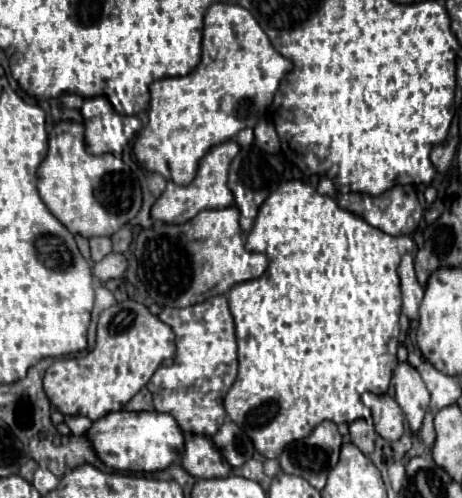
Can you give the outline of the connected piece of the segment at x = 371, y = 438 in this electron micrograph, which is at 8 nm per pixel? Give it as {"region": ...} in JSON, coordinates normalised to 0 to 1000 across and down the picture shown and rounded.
{"region":[[[771,841],[758,849],[758,878],[762,878],[762,890],[792,914],[801,914],[812,900],[814,865],[810,859],[807,841],[797,845],[788,841]]]}

